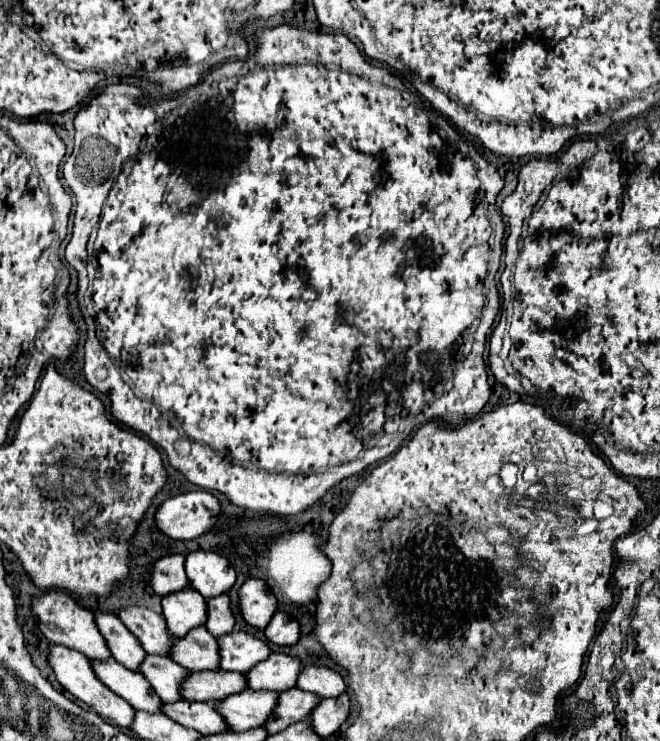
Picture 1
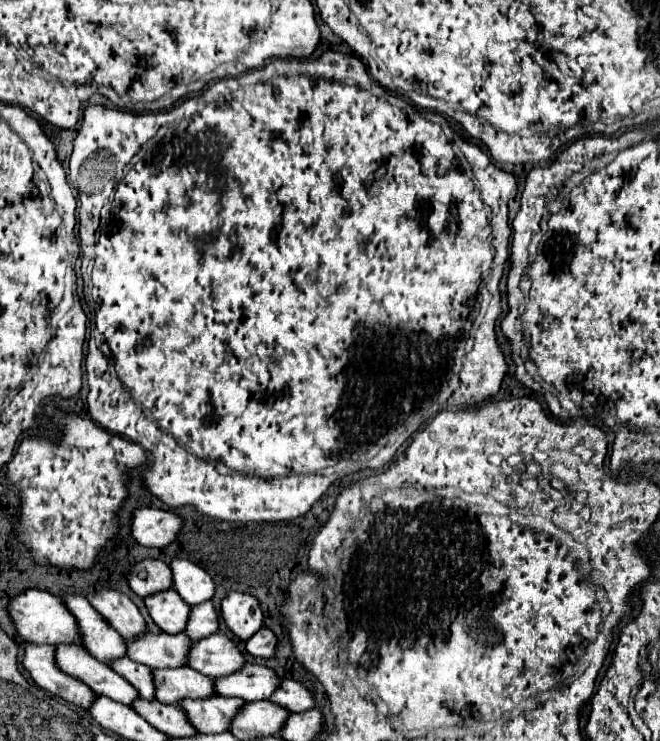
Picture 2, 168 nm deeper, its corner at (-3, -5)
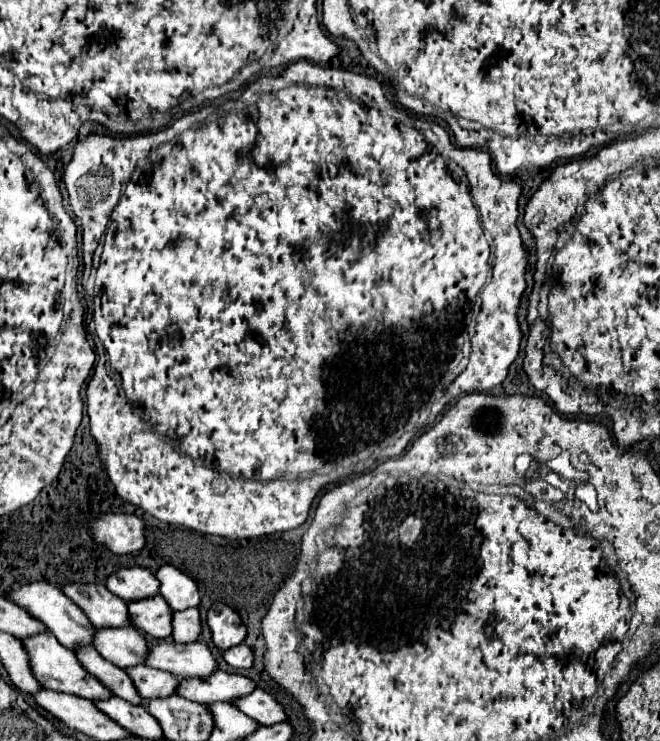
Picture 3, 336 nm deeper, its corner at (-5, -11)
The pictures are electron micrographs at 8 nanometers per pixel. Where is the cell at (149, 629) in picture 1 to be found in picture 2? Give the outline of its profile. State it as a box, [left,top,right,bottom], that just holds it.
[89,590,149,640]

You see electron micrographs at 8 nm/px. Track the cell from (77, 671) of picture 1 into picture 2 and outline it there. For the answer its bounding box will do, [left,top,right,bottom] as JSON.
[23,644,97,710]

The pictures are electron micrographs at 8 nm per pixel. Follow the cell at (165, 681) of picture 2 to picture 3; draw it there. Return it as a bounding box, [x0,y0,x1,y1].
[125,666,177,698]

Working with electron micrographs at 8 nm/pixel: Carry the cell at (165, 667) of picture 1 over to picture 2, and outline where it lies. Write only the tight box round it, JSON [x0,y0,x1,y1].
[111,658,155,700]

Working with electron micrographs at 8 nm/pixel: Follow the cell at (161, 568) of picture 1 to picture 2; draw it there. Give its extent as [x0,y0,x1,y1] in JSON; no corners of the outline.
[129,560,171,598]

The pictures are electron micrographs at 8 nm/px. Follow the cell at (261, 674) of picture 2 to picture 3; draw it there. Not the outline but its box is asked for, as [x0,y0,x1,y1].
[177,670,257,704]

